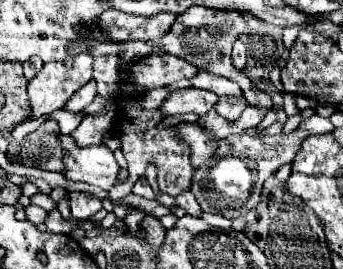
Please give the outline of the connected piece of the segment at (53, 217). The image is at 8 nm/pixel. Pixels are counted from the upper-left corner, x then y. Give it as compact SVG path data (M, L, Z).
M51 210L51 212L47 212L45 226L47 226L49 232L57 232L57 234L69 234L69 232L73 230L73 226L61 218L59 210Z

